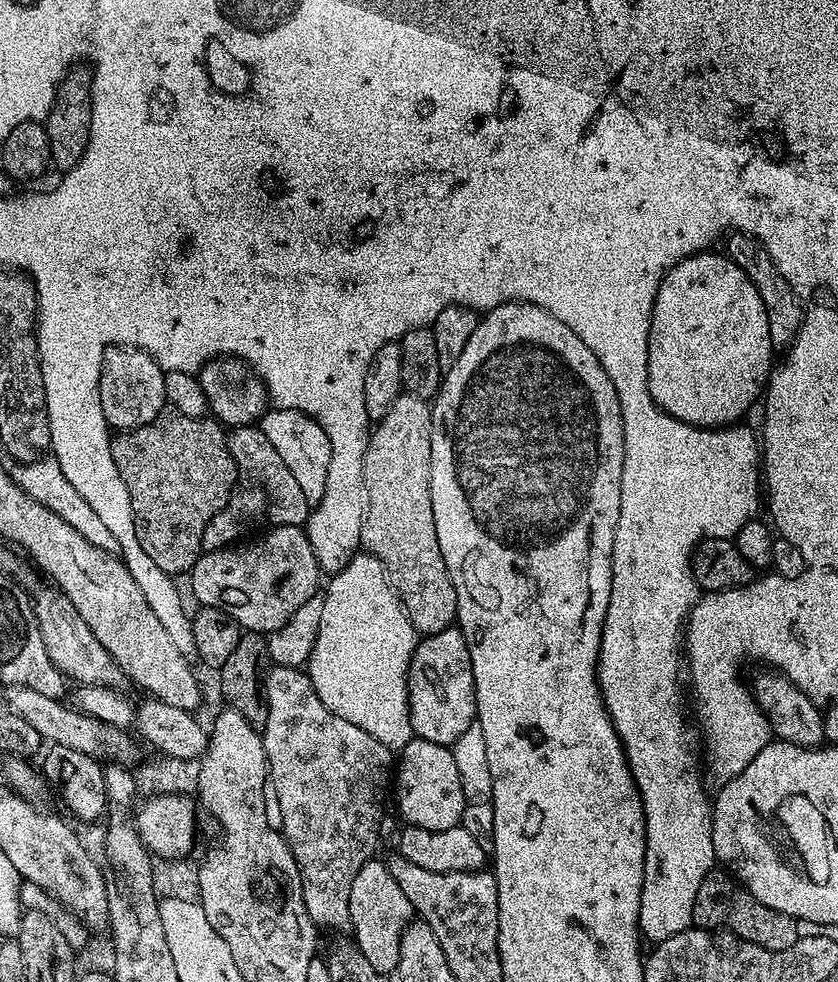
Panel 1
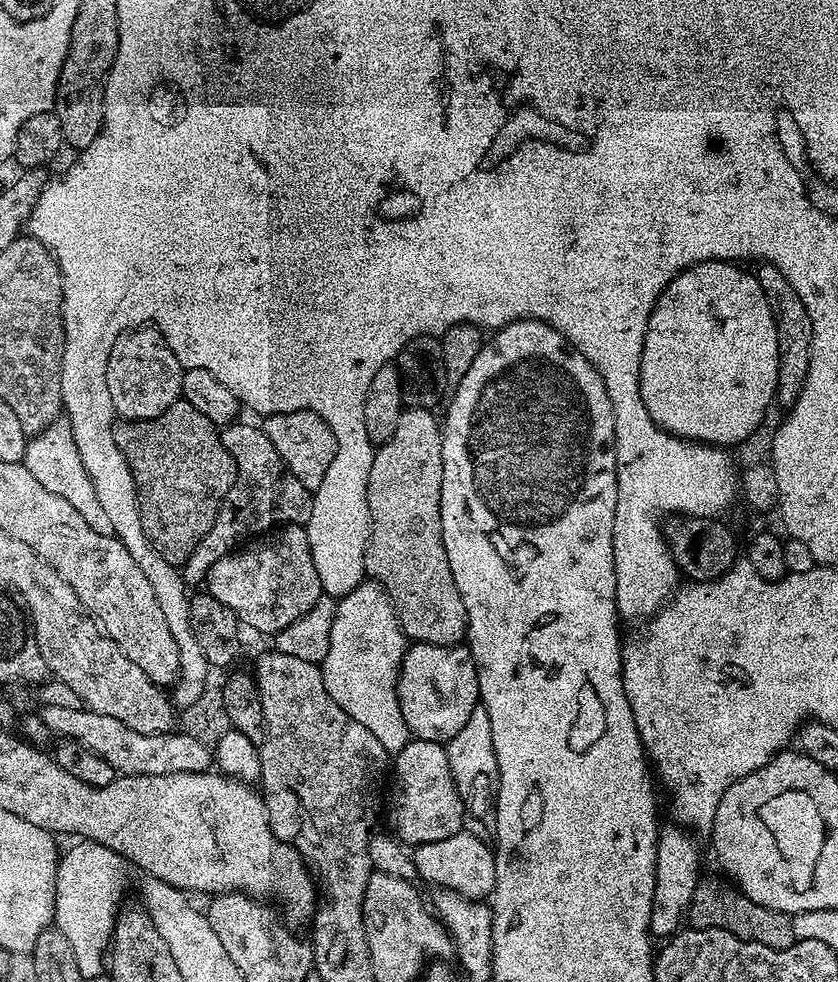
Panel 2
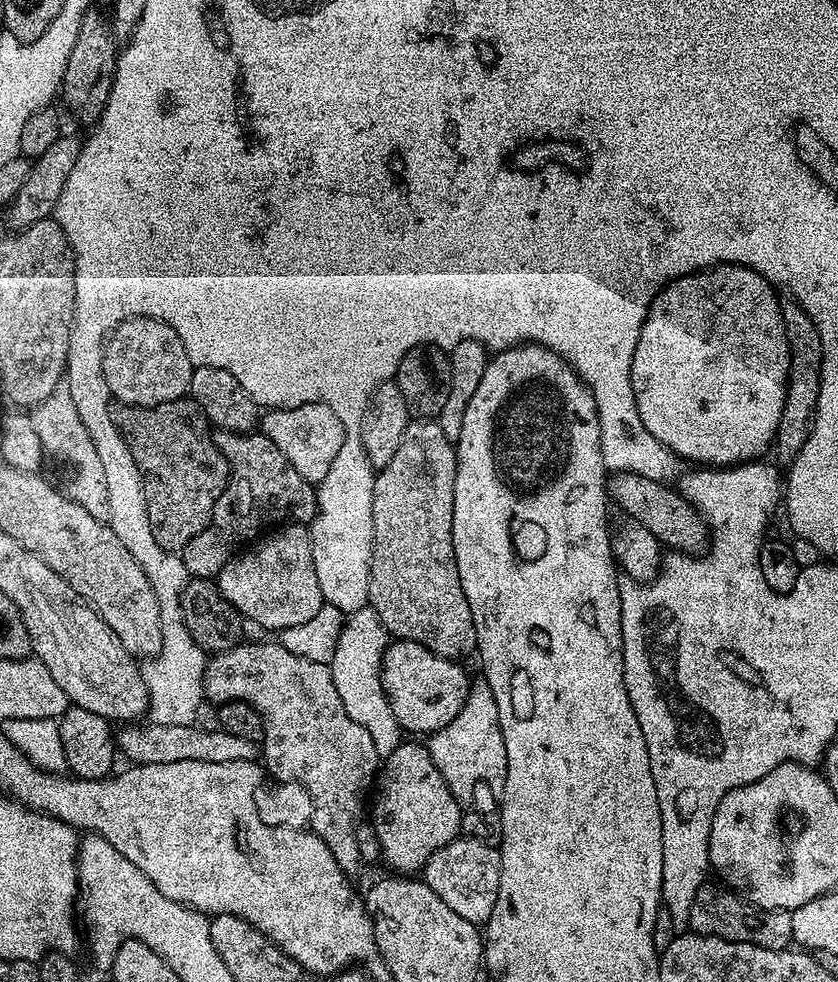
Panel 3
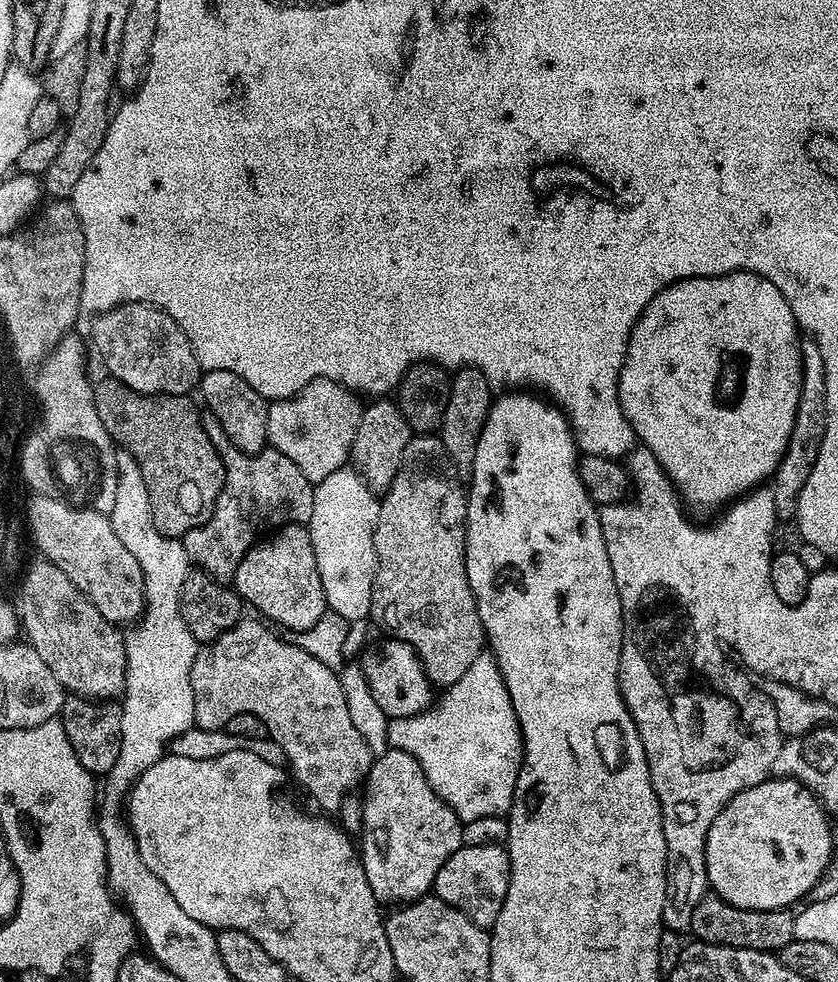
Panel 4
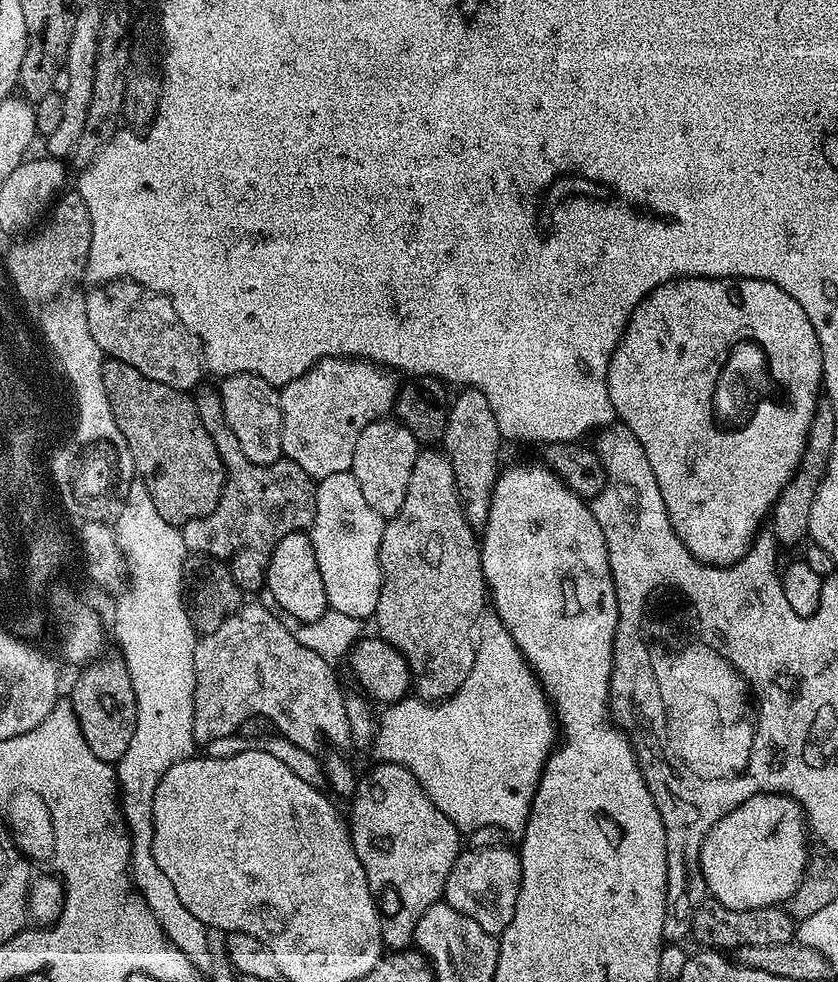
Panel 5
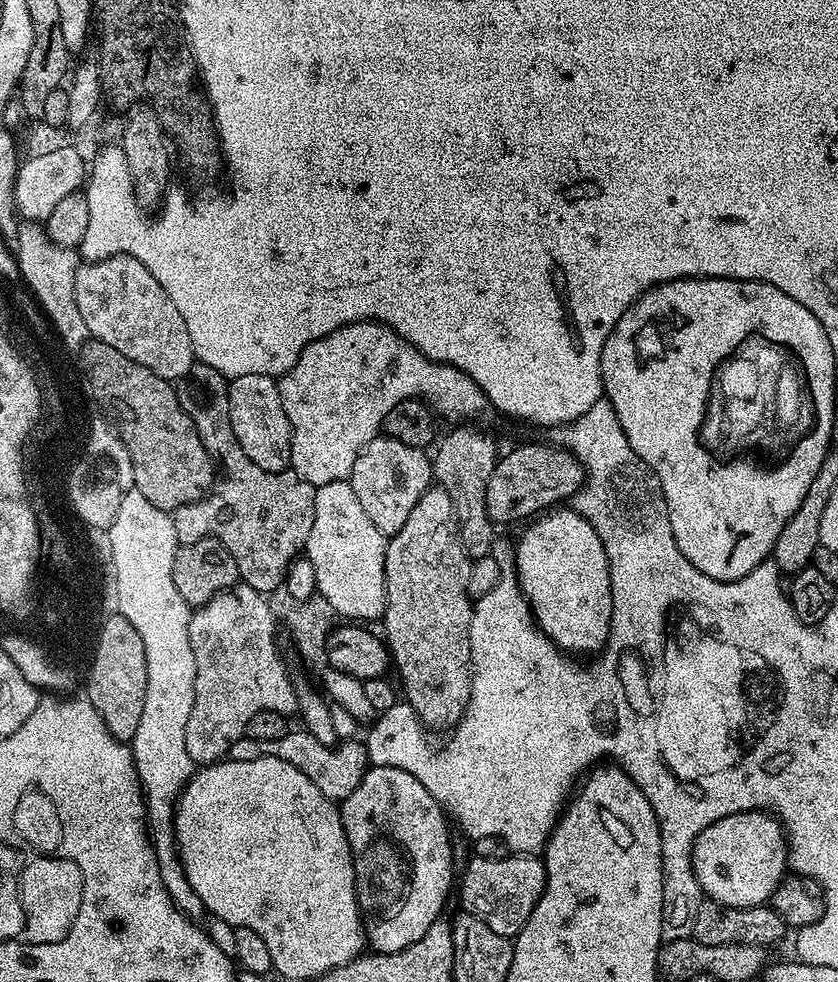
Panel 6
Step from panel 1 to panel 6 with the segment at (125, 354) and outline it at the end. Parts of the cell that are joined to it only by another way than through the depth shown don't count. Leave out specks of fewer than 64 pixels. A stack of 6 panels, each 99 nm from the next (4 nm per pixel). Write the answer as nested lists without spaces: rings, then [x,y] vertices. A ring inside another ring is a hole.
[[[111,256],[81,263],[74,278],[74,298],[91,339],[114,346],[118,354],[126,354],[126,358],[146,366],[163,380],[179,382],[187,376],[194,363],[194,349],[186,322],[158,278],[138,258]]]

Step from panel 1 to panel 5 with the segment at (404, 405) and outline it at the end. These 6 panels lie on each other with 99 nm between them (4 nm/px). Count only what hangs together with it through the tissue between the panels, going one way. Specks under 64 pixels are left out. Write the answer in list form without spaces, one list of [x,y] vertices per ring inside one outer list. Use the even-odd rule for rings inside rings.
[[[432,446],[425,447],[416,455],[414,470],[410,474],[410,486],[406,488],[406,502],[402,502],[402,510],[398,510],[398,514],[391,517],[384,525],[382,542],[380,543],[380,597],[378,598],[378,606],[374,617],[374,623],[380,627],[377,628],[379,635],[383,636],[386,643],[397,648],[406,658],[408,669],[412,671],[412,688],[419,699],[425,702],[446,700],[459,690],[462,682],[466,682],[466,678],[474,666],[476,631],[481,615],[485,611],[484,604],[486,608],[486,585],[482,574],[478,536],[474,529],[468,525],[464,507],[460,505],[460,496],[456,493],[456,479],[454,478],[452,464],[443,451]]]

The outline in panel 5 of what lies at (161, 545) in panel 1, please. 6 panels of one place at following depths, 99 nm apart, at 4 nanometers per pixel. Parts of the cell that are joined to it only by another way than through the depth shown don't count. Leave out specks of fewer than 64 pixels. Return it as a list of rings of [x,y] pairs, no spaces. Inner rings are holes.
[[[105,359],[102,378],[112,407],[112,416],[128,443],[131,467],[135,475],[144,481],[160,517],[167,524],[182,526],[215,510],[220,503],[226,473],[210,434],[206,434],[206,426],[202,426],[202,418],[198,418],[195,399],[188,392],[154,382],[146,378],[146,374],[138,374],[134,366],[126,366],[126,362],[121,360]]]

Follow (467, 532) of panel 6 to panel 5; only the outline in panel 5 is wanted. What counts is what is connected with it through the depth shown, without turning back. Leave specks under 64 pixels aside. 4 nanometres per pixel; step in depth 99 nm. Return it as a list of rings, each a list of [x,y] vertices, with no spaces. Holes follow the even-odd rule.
[[[464,388],[461,393],[457,400],[455,397],[451,401],[442,448],[452,464],[456,493],[460,496],[460,505],[464,507],[468,525],[474,530],[480,530],[488,520],[492,491],[502,470],[502,437],[494,418],[494,410],[490,410],[490,402],[486,402],[486,394],[476,388]]]

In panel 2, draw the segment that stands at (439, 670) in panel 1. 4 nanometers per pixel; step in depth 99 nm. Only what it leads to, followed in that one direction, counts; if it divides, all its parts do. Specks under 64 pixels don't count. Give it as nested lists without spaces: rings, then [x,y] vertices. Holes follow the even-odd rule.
[[[409,643],[400,663],[396,693],[409,733],[418,740],[444,744],[466,726],[466,718],[480,704],[476,660],[467,646]]]

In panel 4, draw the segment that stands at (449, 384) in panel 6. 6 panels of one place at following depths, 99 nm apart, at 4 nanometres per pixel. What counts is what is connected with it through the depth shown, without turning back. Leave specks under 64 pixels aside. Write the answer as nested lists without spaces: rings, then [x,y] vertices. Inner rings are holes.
[[[315,380],[306,385],[296,396],[292,396],[288,400],[273,400],[268,406],[268,442],[274,449],[277,448],[277,453],[280,456],[290,458],[290,462],[294,462],[294,466],[298,466],[298,470],[302,470],[302,474],[306,474],[306,478],[313,485],[322,482],[322,478],[327,478],[329,474],[334,474],[334,470],[345,467],[349,463],[352,455],[352,443],[354,442],[354,434],[358,430],[358,422],[362,418],[365,410],[365,405],[360,404],[361,397],[353,392],[351,388],[344,387],[343,384],[336,384],[332,380]]]

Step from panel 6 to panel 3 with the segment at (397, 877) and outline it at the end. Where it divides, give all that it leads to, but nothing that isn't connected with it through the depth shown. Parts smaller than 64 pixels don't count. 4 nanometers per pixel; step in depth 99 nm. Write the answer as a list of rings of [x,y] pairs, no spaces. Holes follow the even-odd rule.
[[[402,742],[393,753],[383,757],[378,787],[370,804],[370,821],[380,843],[383,863],[388,863],[396,874],[419,873],[430,854],[461,835],[461,801],[454,798],[450,786],[438,774],[434,758],[430,758],[423,743]]]

